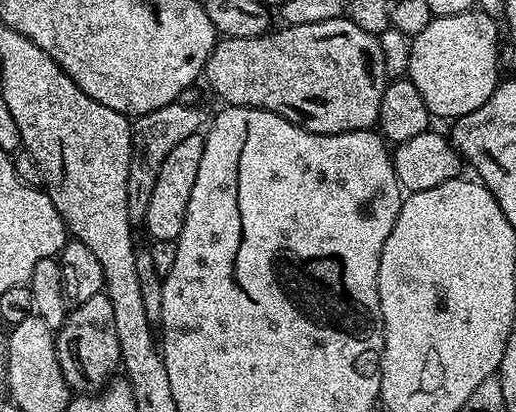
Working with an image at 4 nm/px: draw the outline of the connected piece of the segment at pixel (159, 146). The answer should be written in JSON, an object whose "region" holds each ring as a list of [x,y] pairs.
{"region":[[[175,102],[160,106],[160,110],[152,110],[133,121],[130,129],[132,150],[128,162],[128,218],[131,222],[145,221],[148,202],[152,199],[152,190],[156,187],[156,174],[160,174],[164,158],[172,154],[172,146],[176,146],[176,142],[184,142],[184,138],[195,135],[203,127],[200,109],[201,107],[192,104]]]}

